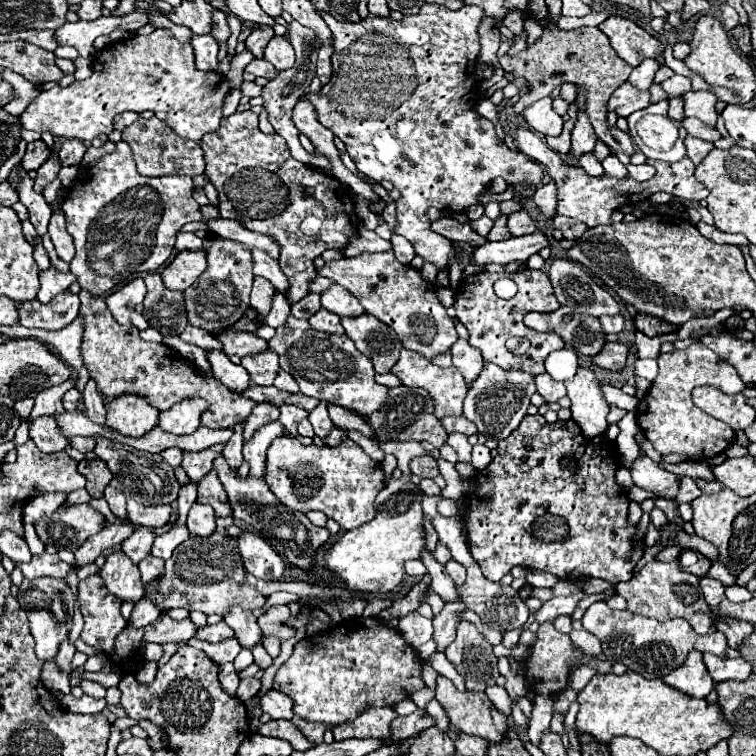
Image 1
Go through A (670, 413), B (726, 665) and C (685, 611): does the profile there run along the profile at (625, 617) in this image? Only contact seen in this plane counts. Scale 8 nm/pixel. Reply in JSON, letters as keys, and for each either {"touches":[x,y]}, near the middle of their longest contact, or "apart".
{"A":"apart","B":{"touches":[714,654]},"C":{"touches":[670,619]}}

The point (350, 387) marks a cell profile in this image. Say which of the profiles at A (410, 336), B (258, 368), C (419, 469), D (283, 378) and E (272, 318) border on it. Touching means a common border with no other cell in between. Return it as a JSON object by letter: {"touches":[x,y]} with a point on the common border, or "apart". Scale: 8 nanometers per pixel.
{"A":"apart","B":{"touches":[277,356]},"C":"apart","D":{"touches":[292,377]},"E":{"touches":[284,322]}}

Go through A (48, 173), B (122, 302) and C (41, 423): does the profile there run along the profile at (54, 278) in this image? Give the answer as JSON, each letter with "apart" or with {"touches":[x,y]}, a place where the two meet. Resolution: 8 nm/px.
{"A":"apart","B":"apart","C":"apart"}

